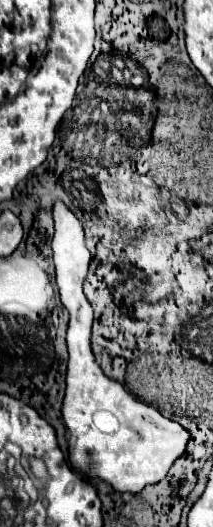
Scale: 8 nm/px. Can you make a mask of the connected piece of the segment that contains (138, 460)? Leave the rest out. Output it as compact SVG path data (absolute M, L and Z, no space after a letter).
M57 201L53 207L55 237L53 237L53 261L59 297L69 311L67 345L67 391L63 399L63 421L71 433L69 439L69 463L81 477L103 479L119 493L139 493L145 485L159 483L167 477L171 465L185 453L191 433L163 417L153 405L133 399L117 381L105 377L91 353L91 323L93 309L83 295L83 281L87 265L91 261L89 249L83 241L83 227L75 213Z

